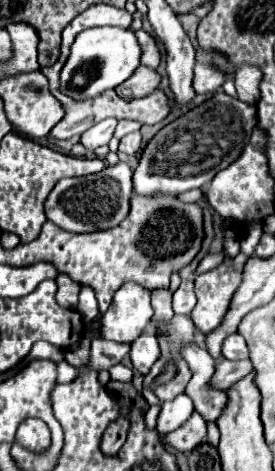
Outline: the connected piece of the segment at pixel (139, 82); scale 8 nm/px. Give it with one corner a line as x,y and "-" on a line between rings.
138,66
136,72
120,86
116,86
116,94
120,98
144,98
158,88
160,74
146,66

